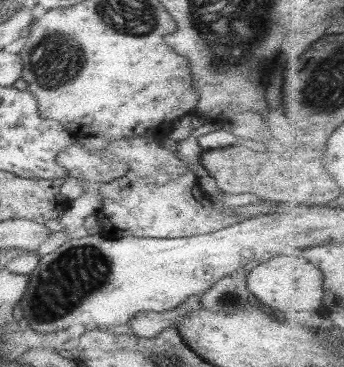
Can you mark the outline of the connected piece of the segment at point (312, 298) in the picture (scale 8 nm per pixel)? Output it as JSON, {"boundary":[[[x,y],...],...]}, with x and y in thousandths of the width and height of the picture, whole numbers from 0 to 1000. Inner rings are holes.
{"boundary":[[[808,698],[721,741],[721,796],[733,796],[791,850],[930,850],[945,823],[945,744],[884,703]]]}

